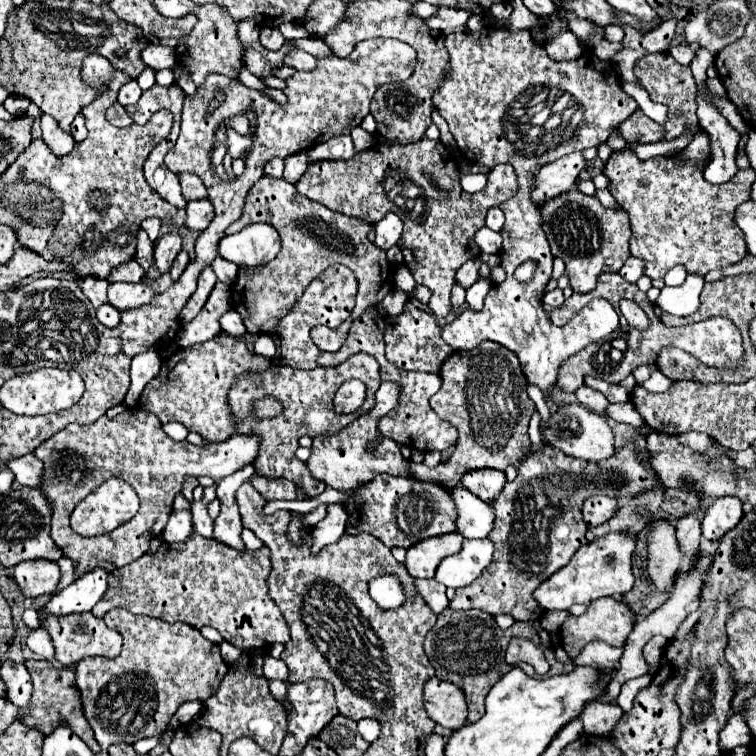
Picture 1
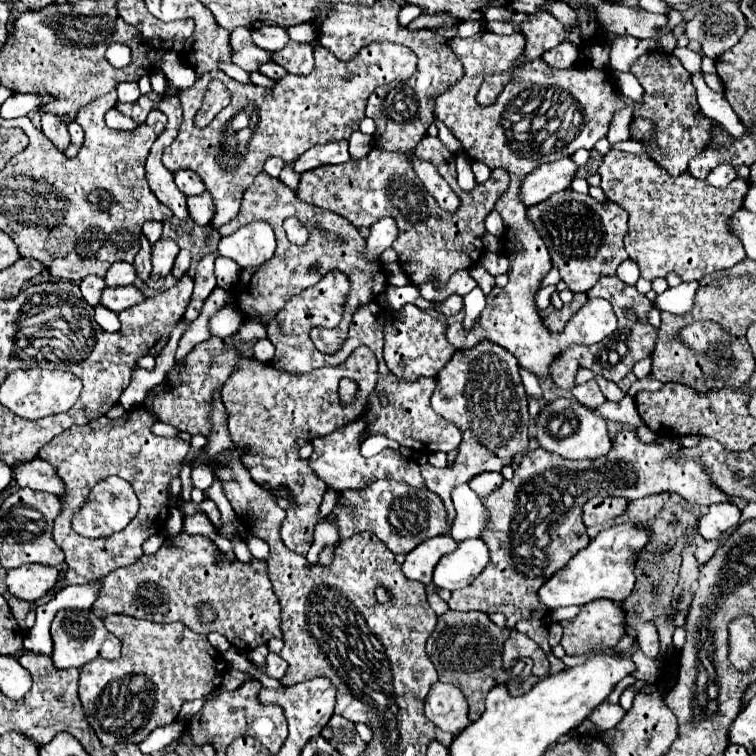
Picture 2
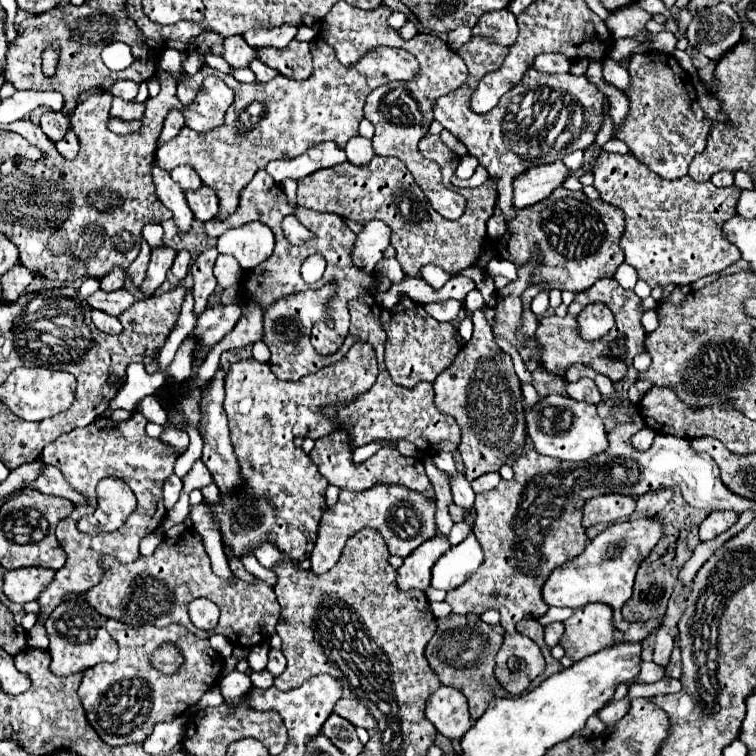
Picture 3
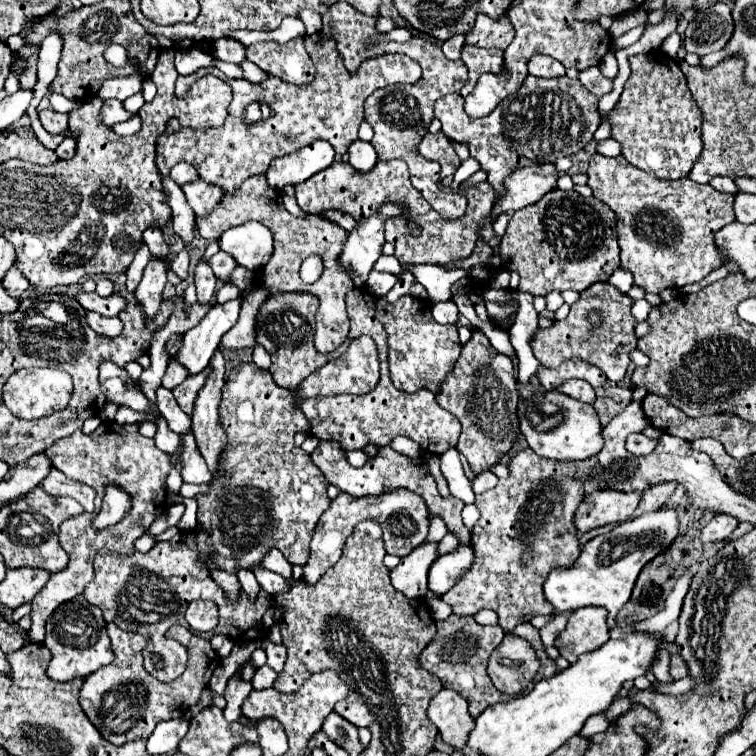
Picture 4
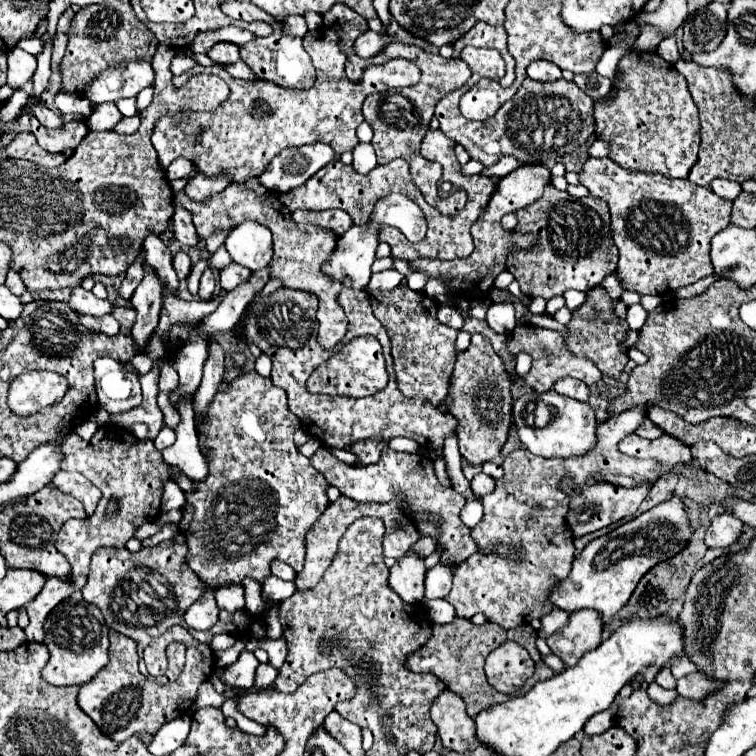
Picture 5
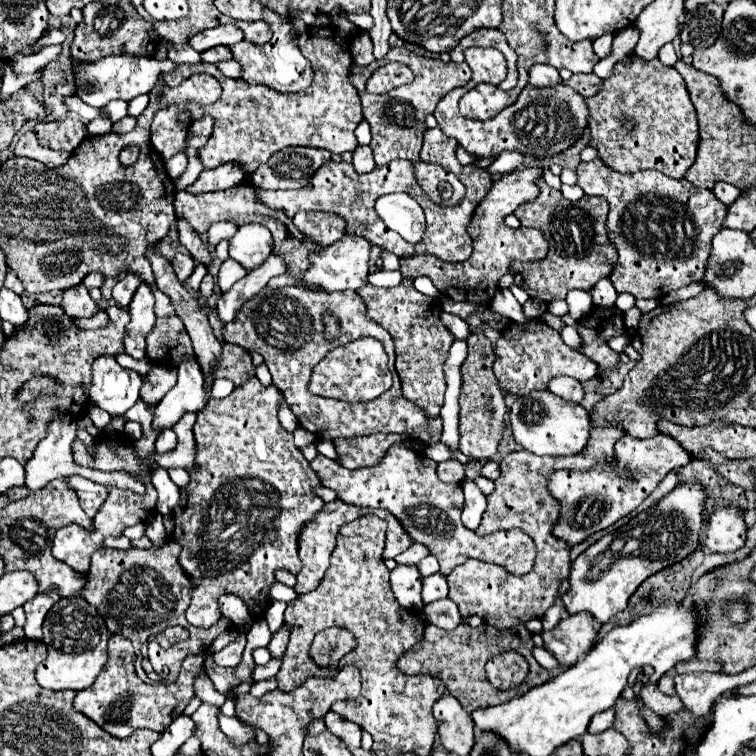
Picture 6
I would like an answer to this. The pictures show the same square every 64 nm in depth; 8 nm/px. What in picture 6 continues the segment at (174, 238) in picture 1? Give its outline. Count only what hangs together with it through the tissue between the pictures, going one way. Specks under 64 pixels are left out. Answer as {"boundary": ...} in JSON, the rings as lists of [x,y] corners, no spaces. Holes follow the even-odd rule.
{"boundary":[[[140,284],[140,288],[136,290],[128,314],[130,314],[130,322],[126,326],[124,352],[134,360],[142,360],[146,358],[146,336],[156,322],[154,296],[146,284]]]}

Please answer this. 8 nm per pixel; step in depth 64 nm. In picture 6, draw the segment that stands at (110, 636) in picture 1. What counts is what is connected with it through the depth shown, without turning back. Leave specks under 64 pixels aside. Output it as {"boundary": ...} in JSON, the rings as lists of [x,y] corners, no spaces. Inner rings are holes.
{"boundary":[[[82,596],[58,600],[44,620],[42,642],[48,648],[46,660],[36,668],[36,680],[48,690],[86,690],[106,664],[106,642],[110,638],[104,618]]]}

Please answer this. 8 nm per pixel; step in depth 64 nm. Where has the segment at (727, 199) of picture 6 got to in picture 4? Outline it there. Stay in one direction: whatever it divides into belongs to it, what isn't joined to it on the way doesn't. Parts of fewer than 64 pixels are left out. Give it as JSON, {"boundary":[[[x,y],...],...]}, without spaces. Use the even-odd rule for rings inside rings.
{"boundary":[[[718,176],[718,178],[714,178],[712,182],[712,188],[716,188],[718,192],[728,192],[728,194],[738,194],[738,186],[734,184],[734,180],[730,180],[730,178],[724,178],[724,176]]]}

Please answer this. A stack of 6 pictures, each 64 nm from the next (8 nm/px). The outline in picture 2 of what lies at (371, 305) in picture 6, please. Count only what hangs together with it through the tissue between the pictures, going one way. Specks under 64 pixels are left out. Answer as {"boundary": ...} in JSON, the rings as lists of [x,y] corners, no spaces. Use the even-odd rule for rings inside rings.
{"boundary":[[[406,304],[402,310],[386,312],[384,316],[384,362],[388,370],[404,380],[418,380],[420,376],[434,378],[454,356],[456,348],[444,338],[446,324],[432,314],[420,310],[414,304]]]}

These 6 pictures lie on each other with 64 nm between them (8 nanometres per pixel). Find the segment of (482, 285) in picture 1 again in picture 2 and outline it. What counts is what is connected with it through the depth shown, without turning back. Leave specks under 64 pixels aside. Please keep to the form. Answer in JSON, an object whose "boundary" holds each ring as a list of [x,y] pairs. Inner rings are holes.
{"boundary":[[[476,286],[472,292],[468,292],[466,296],[464,296],[464,320],[462,320],[462,326],[468,330],[468,328],[472,328],[472,324],[474,324],[474,320],[480,316],[480,312],[484,310],[484,306],[486,306],[486,296],[482,294],[482,290]]]}

